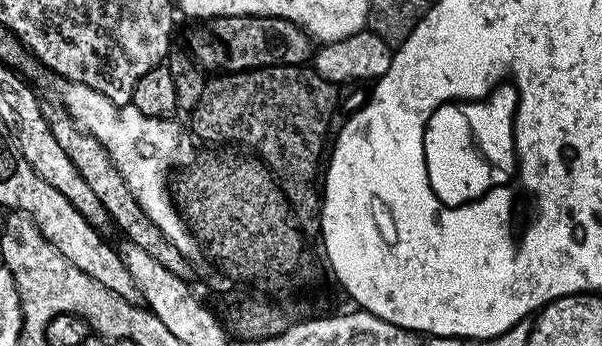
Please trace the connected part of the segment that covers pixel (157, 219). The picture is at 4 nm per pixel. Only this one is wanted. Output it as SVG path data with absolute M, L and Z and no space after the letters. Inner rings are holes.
M51 77L50 86L55 90L57 101L62 103L76 125L88 131L108 152L112 164L124 176L124 182L128 188L132 188L132 196L136 196L136 204L144 208L148 220L168 236L172 244L176 244L178 251L185 258L193 259L194 253L199 253L200 243L190 232L182 211L176 205L172 197L172 190L166 187L166 173L173 166L181 162L190 164L195 161L194 145L195 139L178 123L178 120L169 118L149 118L140 112L133 104L129 106L118 106L108 96L88 88L88 84L70 82L66 78Z

